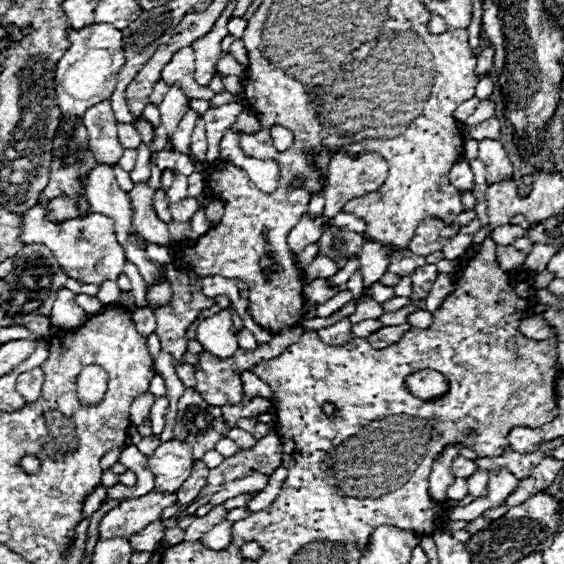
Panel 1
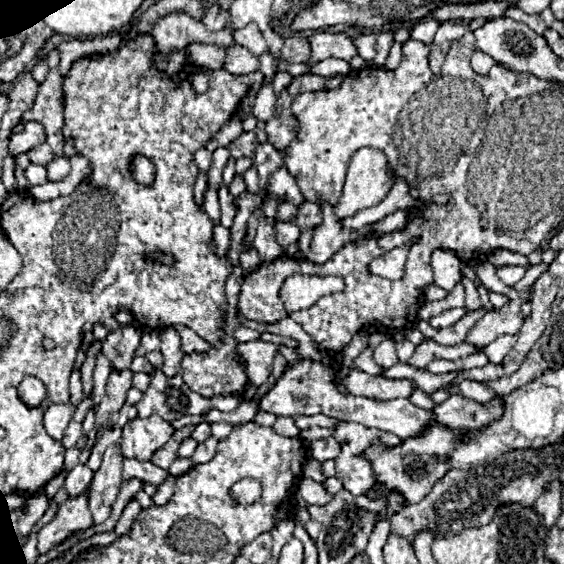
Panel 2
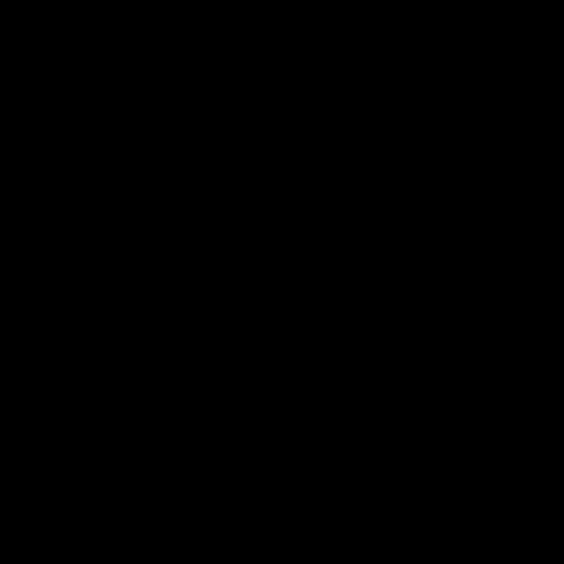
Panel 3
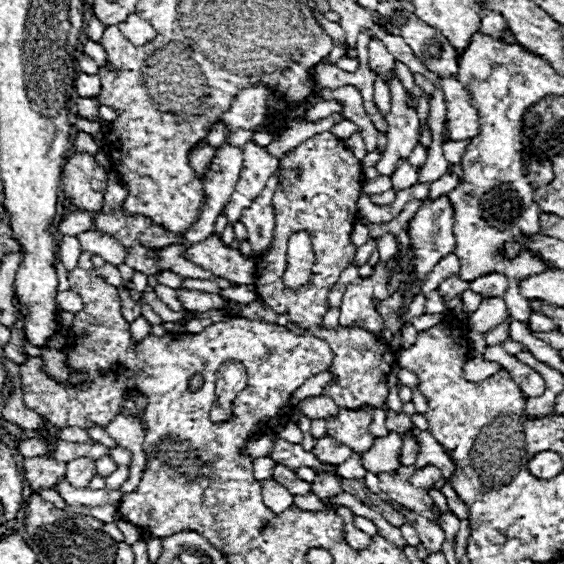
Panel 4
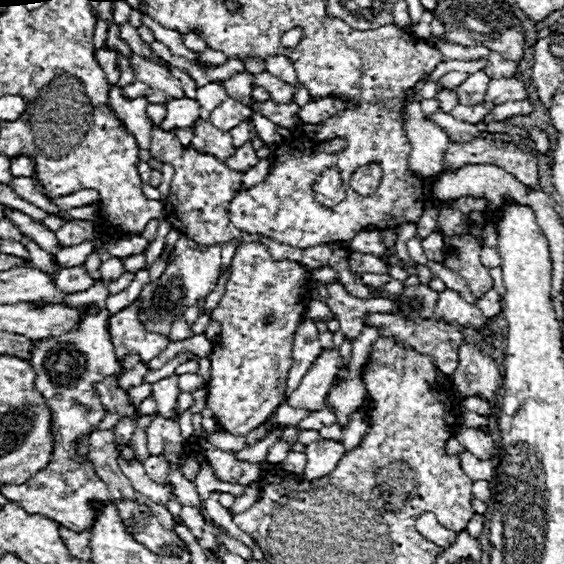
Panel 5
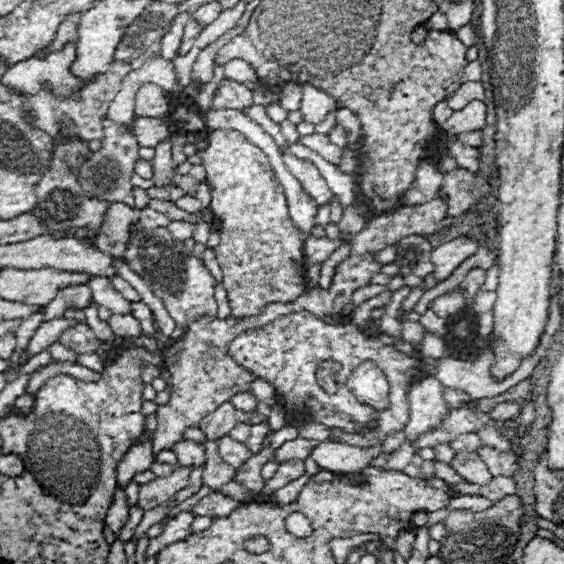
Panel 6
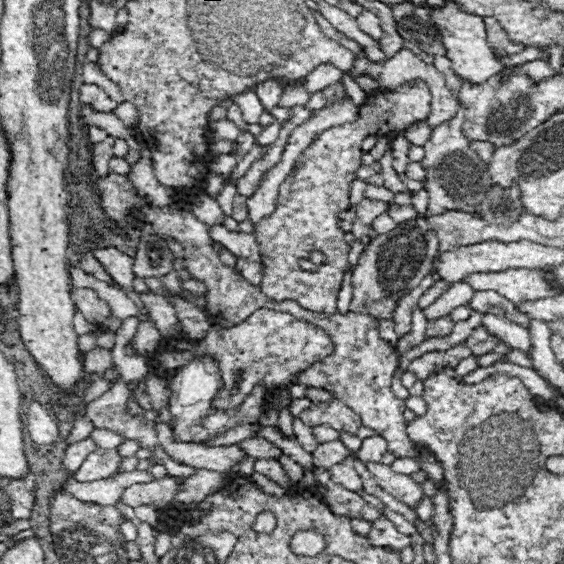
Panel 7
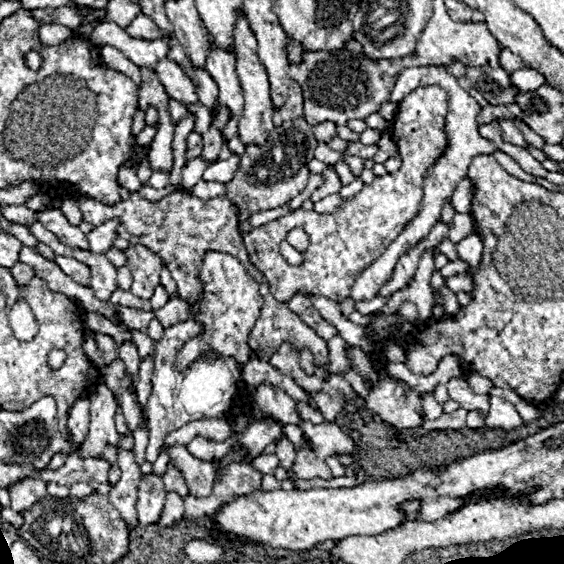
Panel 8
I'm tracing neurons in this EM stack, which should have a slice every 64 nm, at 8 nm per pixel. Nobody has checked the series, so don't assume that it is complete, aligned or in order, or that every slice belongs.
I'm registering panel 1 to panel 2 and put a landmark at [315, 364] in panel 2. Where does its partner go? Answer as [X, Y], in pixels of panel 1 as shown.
[193, 274]

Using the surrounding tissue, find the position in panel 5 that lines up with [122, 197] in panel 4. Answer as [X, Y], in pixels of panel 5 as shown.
[444, 362]

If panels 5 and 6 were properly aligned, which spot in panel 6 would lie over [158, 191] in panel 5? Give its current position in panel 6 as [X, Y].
[160, 377]

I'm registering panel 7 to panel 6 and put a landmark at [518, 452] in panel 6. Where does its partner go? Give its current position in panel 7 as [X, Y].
[45, 452]

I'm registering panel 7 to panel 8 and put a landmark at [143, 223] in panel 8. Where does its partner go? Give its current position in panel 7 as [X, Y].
[374, 400]

